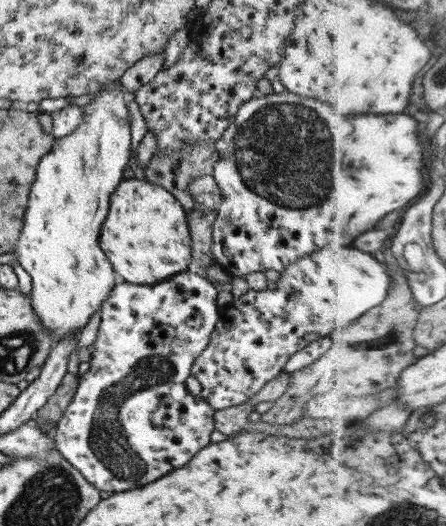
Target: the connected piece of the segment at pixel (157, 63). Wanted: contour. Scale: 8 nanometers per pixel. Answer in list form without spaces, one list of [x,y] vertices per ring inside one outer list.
[[[148,54],[125,70],[119,79],[123,92],[131,97],[140,85],[151,81],[156,73],[161,70],[163,58],[163,54],[156,56]]]

